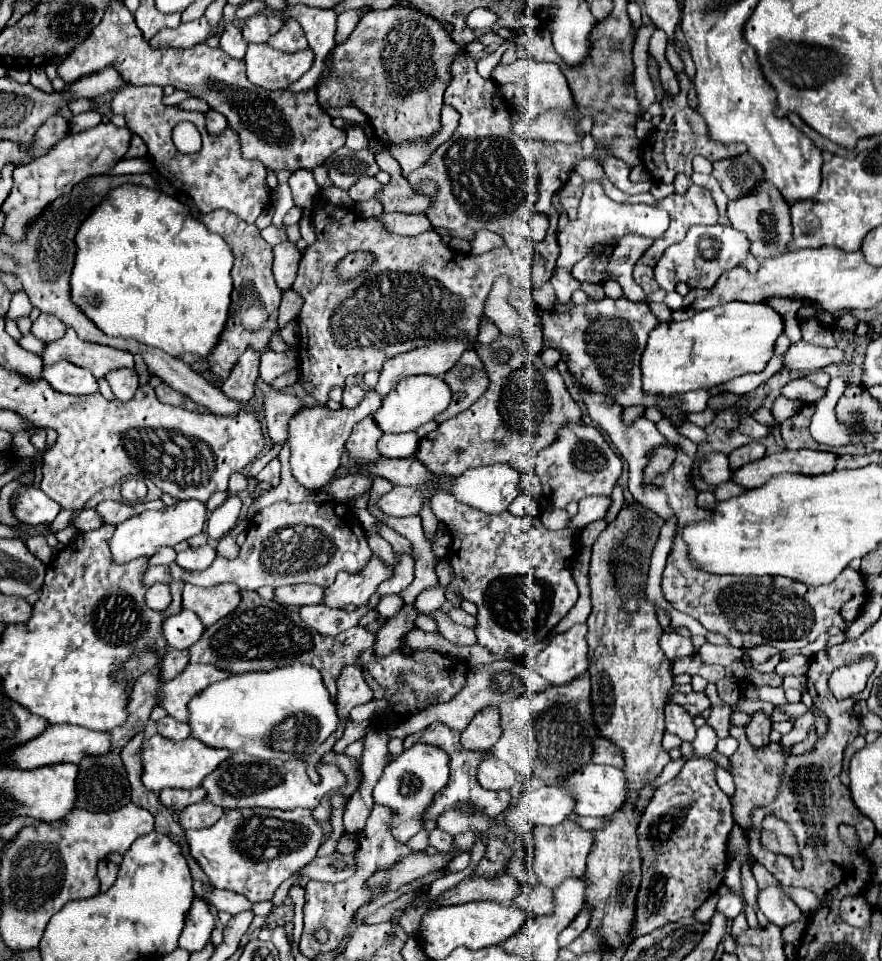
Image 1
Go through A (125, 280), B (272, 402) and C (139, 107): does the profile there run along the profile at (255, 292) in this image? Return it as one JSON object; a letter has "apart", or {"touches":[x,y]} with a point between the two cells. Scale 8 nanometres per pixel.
{"A":{"touches":[231,276]},"B":"apart","C":{"touches":[232,213]}}

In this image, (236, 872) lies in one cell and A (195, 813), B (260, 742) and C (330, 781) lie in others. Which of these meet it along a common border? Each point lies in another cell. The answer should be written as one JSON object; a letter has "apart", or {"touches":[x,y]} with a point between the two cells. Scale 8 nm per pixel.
{"A":{"touches":[209,825]},"B":"apart","C":{"touches":[270,807]}}

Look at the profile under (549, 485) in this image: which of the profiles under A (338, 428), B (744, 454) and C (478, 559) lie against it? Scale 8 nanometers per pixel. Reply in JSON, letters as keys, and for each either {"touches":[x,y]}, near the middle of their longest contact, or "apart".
{"A":"apart","B":"apart","C":{"touches":[593,495]}}

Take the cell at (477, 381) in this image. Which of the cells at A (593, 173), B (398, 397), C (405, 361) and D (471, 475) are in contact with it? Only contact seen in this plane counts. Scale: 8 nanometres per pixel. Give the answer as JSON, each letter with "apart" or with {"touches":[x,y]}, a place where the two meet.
{"A":"apart","B":{"touches":[450,400]},"C":{"touches":[457,361]},"D":"apart"}

